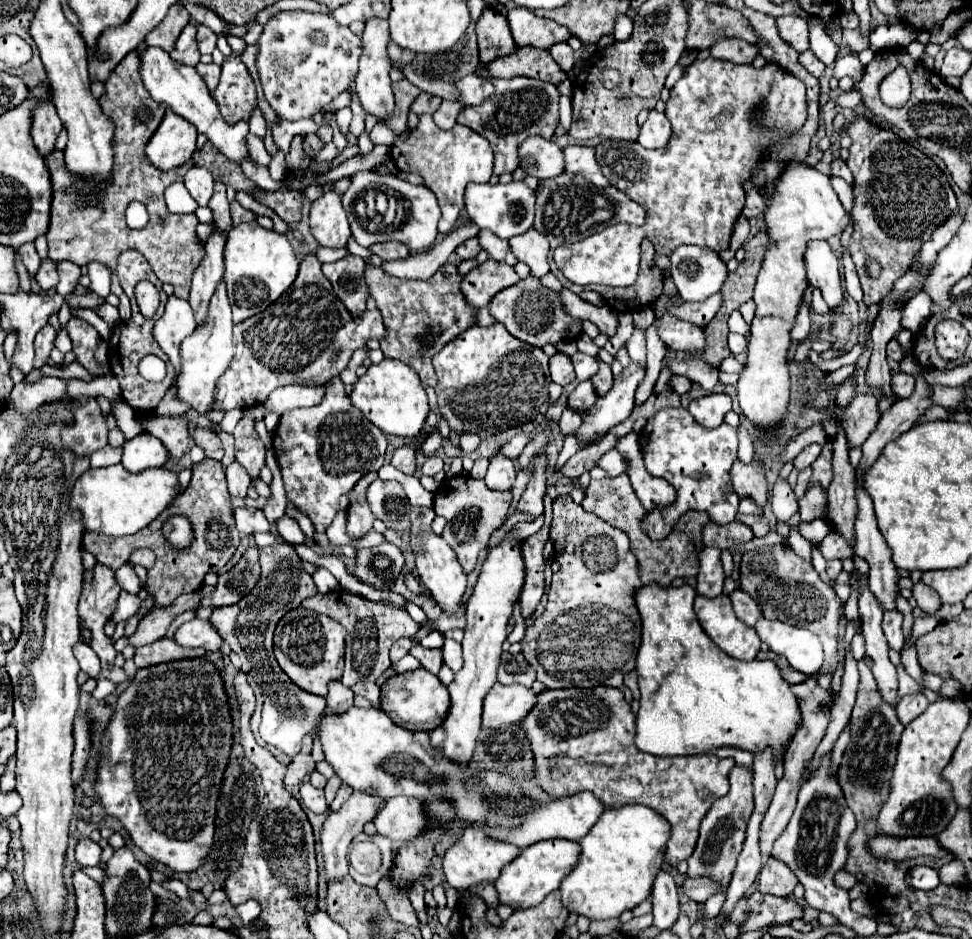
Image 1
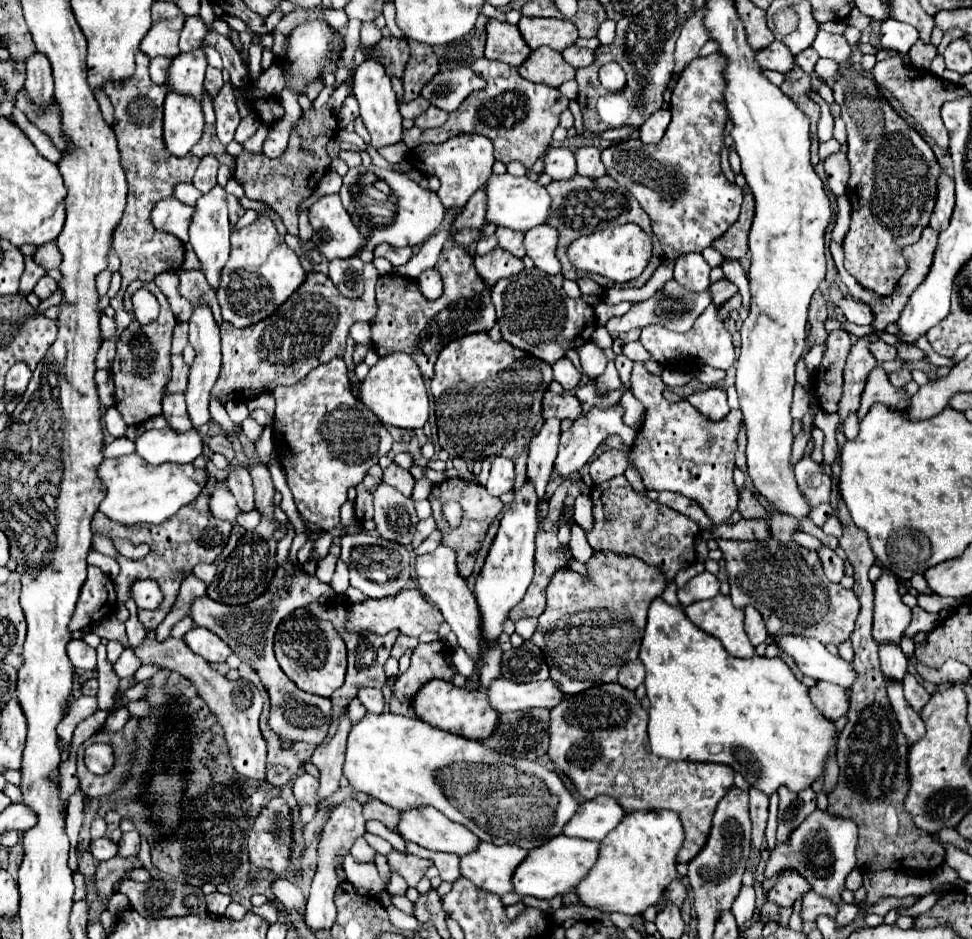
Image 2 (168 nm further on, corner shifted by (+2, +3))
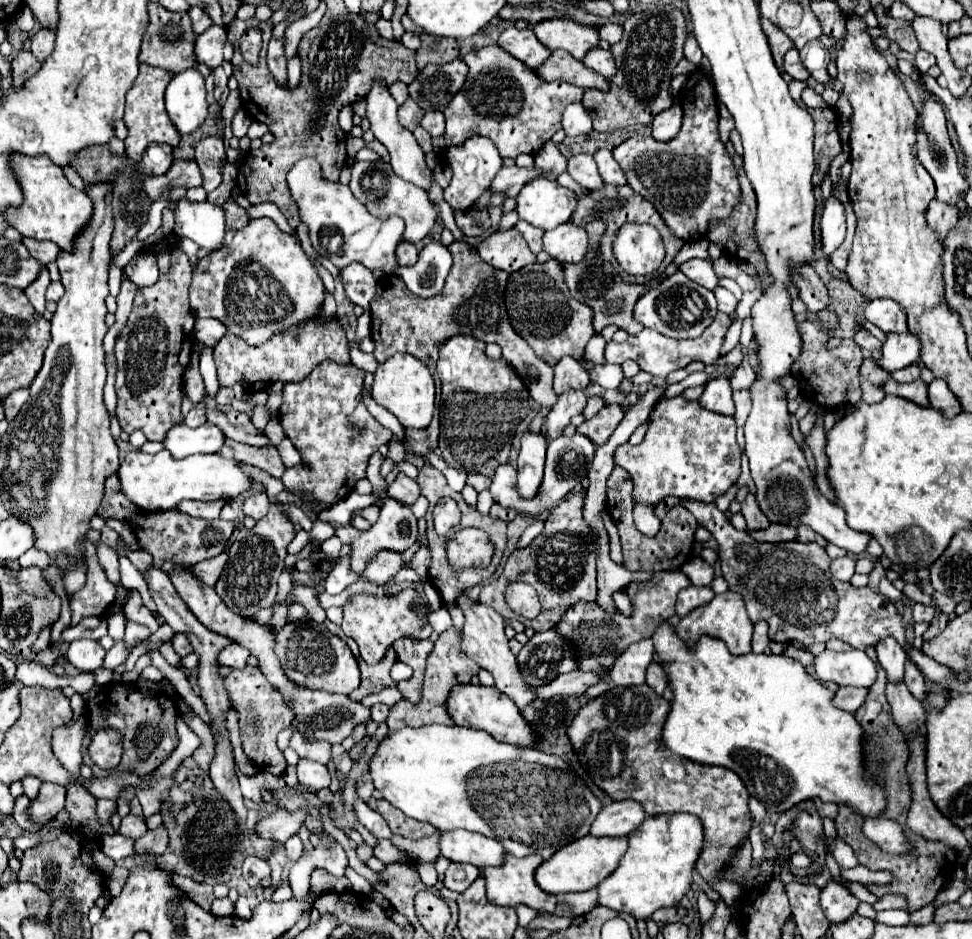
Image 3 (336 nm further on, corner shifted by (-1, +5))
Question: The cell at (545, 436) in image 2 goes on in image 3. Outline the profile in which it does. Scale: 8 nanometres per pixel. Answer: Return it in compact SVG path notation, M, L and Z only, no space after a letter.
M581 390L563 392L563 396L557 398L555 406L547 414L547 438L553 440L563 434L563 428L571 422L573 416L581 414L587 404L587 396Z

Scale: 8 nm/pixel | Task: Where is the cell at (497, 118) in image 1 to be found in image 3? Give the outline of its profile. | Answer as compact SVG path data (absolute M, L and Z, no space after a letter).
M497 44L463 56L463 62L469 66L469 76L445 110L447 126L443 138L447 146L459 146L479 134L493 140L501 158L517 158L523 152L537 154L561 128L565 106L581 102L585 92L567 82L545 82Z

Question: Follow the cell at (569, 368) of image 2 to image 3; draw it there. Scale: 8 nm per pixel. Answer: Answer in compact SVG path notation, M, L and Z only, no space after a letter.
M565 356L557 366L555 366L555 380L553 380L553 390L557 394L563 394L567 390L585 390L587 384L591 382L587 370L571 356Z

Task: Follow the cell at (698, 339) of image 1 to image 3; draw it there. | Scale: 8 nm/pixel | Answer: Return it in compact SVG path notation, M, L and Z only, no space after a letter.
M719 312L717 318L713 320L713 324L703 332L703 336L699 336L695 340L675 340L675 338L667 338L667 336L653 332L653 330L643 330L635 336L629 336L629 340L625 340L625 342L613 342L611 340L605 346L605 358L611 364L623 364L625 360L635 360L643 372L665 378L669 372L685 368L693 360L701 360L707 366L715 364L719 360L719 348L723 344L727 328L729 328L729 318L727 318L727 314Z

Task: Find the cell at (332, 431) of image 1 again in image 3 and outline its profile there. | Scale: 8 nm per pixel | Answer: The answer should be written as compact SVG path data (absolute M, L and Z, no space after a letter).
M325 360L307 380L285 384L279 422L285 428L285 436L309 464L309 468L293 466L285 470L281 480L293 494L311 494L319 502L335 504L353 490L357 480L365 478L371 454L393 438L391 430L383 428L365 408L361 396L363 378L365 372L353 364L345 366Z

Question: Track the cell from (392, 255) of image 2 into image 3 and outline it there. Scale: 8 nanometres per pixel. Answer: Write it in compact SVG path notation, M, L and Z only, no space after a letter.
M401 242L397 248L397 260L401 266L413 266L417 262L419 250L411 242Z

